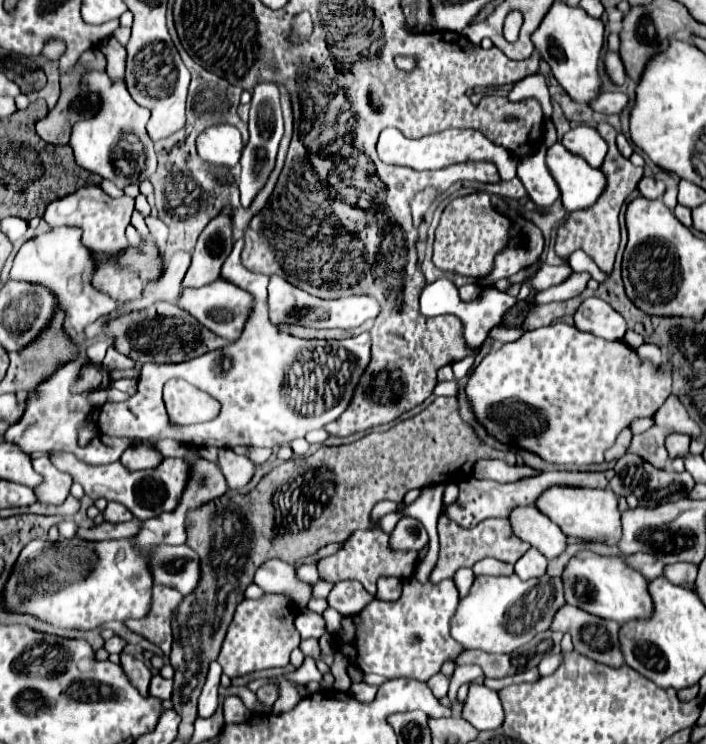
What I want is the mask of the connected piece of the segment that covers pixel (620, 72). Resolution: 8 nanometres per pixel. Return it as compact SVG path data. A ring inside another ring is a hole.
M609 52L603 60L605 64L605 72L609 76L609 80L615 84L615 86L621 86L625 82L625 70L623 70L623 64L621 64L621 58L617 52Z

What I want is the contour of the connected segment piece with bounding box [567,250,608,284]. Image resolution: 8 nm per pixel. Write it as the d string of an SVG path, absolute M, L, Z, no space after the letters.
M575 250L575 252L571 254L571 258L567 260L567 264L569 264L575 272L588 272L591 278L597 280L600 284L608 278L608 274L600 270L583 250Z

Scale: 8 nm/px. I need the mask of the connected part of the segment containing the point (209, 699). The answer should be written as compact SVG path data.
M211 662L207 682L205 682L203 692L199 696L199 716L201 718L213 716L213 712L217 710L217 704L219 704L219 692L217 692L219 678L221 678L221 666L217 662Z

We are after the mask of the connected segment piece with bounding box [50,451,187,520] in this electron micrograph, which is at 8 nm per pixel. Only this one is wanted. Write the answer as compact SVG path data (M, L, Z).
M52 451L50 460L57 469L71 474L73 482L79 482L89 498L119 502L139 520L147 520L155 514L175 510L175 506L179 506L179 498L183 496L183 486L187 486L187 462L183 462L183 458L165 458L157 468L135 472L127 470L121 462L107 466L89 466L87 462L81 462L75 454L63 454L60 451Z

